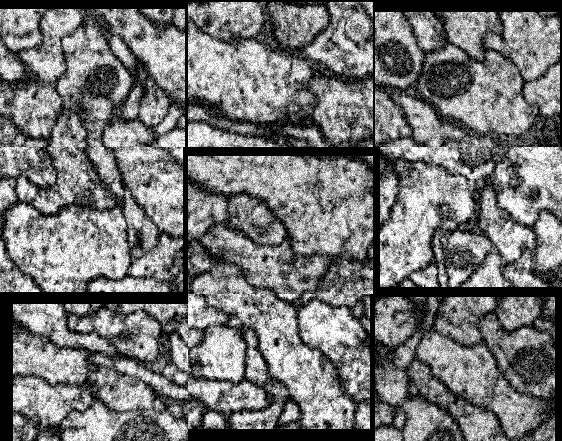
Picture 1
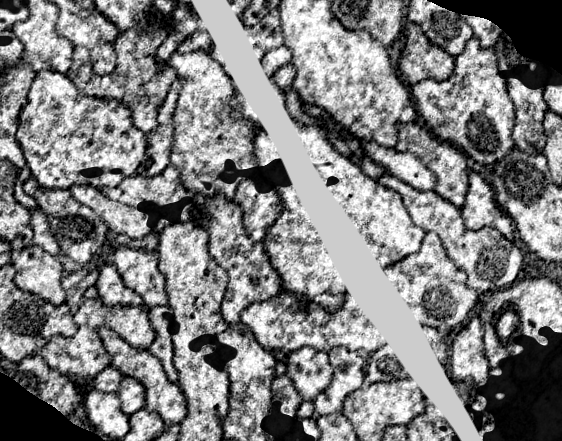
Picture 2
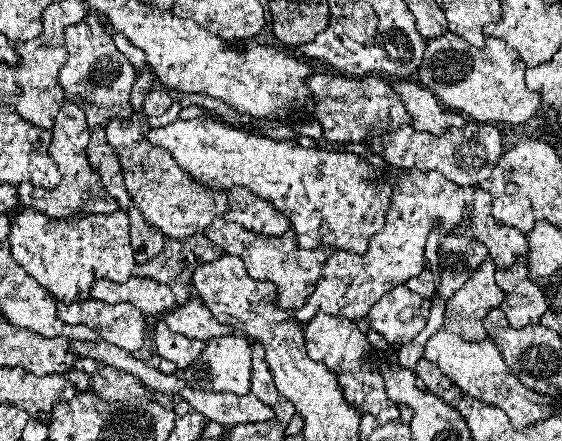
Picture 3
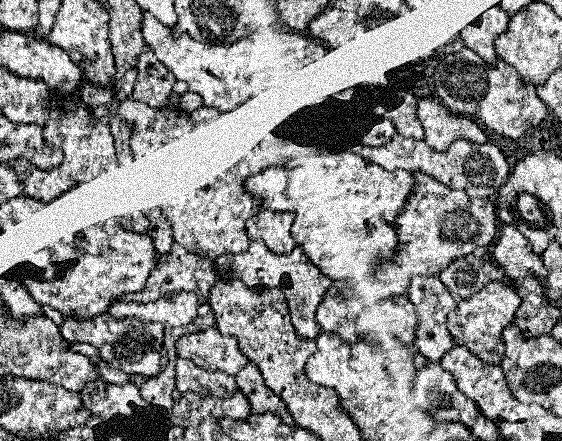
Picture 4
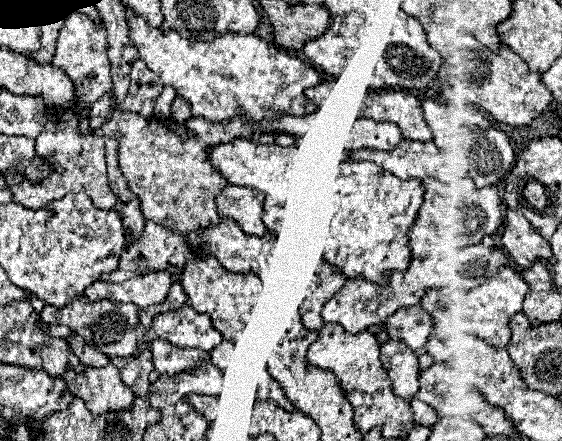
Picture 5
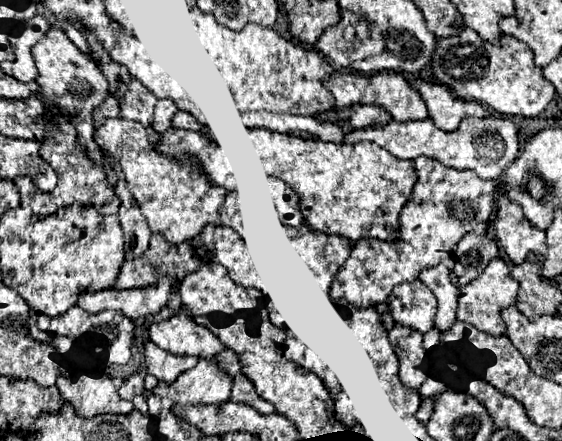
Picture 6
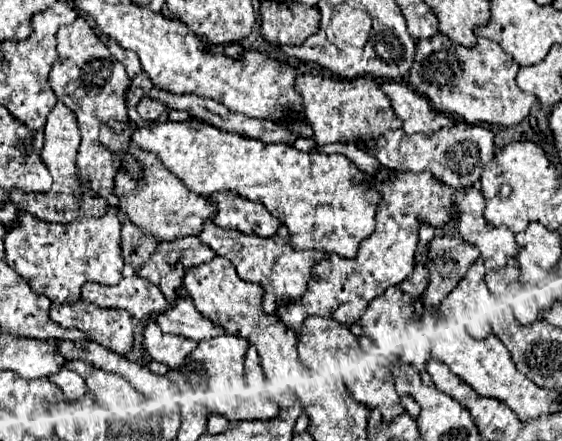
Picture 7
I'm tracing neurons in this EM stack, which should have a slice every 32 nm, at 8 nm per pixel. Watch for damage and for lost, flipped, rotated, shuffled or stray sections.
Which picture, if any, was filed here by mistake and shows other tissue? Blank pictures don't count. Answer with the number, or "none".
none

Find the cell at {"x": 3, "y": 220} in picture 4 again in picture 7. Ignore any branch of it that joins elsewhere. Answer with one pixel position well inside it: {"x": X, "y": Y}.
{"x": 57, "y": 260}

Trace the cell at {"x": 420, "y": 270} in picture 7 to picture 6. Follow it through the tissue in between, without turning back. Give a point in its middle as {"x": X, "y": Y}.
{"x": 438, "y": 279}

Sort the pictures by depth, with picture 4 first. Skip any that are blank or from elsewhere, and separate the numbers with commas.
4, 5, 2, 6, 1, 3, 7

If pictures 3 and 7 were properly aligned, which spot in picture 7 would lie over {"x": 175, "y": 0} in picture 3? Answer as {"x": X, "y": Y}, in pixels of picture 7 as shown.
{"x": 167, "y": 2}

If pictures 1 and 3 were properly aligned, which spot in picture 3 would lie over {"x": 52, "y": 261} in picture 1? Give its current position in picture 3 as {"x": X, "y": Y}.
{"x": 57, "y": 263}

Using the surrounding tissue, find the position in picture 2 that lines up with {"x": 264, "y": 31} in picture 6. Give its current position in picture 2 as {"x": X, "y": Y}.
{"x": 374, "y": 44}

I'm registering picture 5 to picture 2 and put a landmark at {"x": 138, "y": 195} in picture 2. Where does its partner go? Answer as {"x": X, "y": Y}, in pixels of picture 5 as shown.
{"x": 139, "y": 265}

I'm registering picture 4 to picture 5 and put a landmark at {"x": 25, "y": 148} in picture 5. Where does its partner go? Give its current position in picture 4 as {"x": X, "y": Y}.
{"x": 33, "y": 135}

